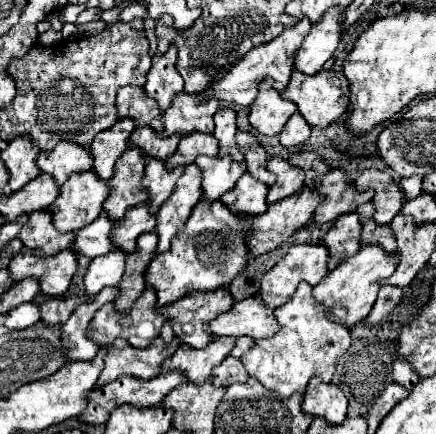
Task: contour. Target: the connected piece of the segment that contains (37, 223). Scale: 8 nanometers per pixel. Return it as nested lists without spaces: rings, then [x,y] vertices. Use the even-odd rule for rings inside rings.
[[[36,211],[28,217],[26,225],[18,233],[18,239],[38,257],[52,257],[72,245],[74,233],[56,231],[56,227],[52,227],[52,217],[48,217],[48,211]]]

